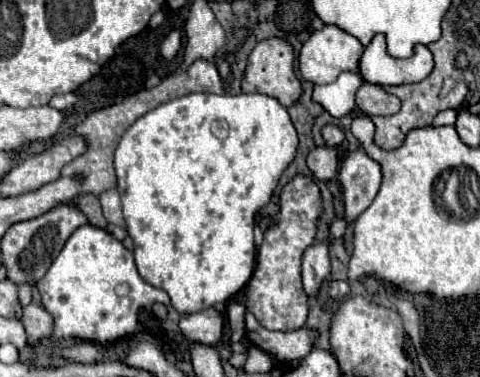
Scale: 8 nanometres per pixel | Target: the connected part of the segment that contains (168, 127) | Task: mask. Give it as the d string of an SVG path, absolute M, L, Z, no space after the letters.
M193 92L147 112L123 134L115 150L115 170L117 170L117 190L121 194L127 232L135 244L135 250L133 250L135 262L143 280L157 288L163 288L169 294L171 304L177 312L187 314L187 312L199 312L217 304L225 304L249 282L253 274L253 266L255 266L255 242L253 242L255 212L263 208L265 204L269 204L271 194L283 170L295 158L295 150L297 150L297 132L293 128L293 122L285 106L281 106L275 98L265 96L265 94L237 94L237 96L223 94L221 96L221 94L209 94L209 92Z

